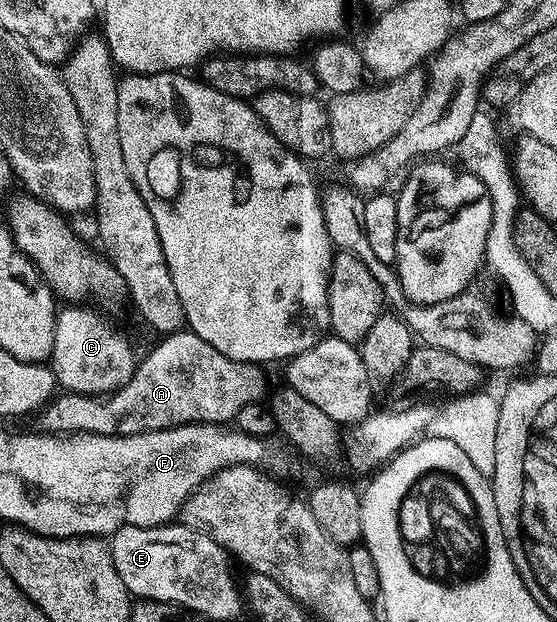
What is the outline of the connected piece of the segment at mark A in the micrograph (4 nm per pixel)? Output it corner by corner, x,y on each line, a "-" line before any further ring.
182,330
179,332
171,332
160,337
161,340
149,353
144,357
140,357
137,369
131,374
131,378
123,387
117,389
116,392
106,395
104,398
100,396
84,396
78,392
65,392
49,401
48,404
40,411
36,417
36,427
45,434
78,434
82,432
90,432
99,436
134,436
135,434
143,434
144,432
154,432
155,430
163,430
164,428
174,428
180,424
220,424
228,425
230,422
236,421
239,410
243,410
243,406
258,403
266,395
265,392
265,376
260,367
256,364
241,364
237,360
227,358
223,354
219,354
219,350
215,350
213,346
207,342
203,342
203,338
199,338
194,332

